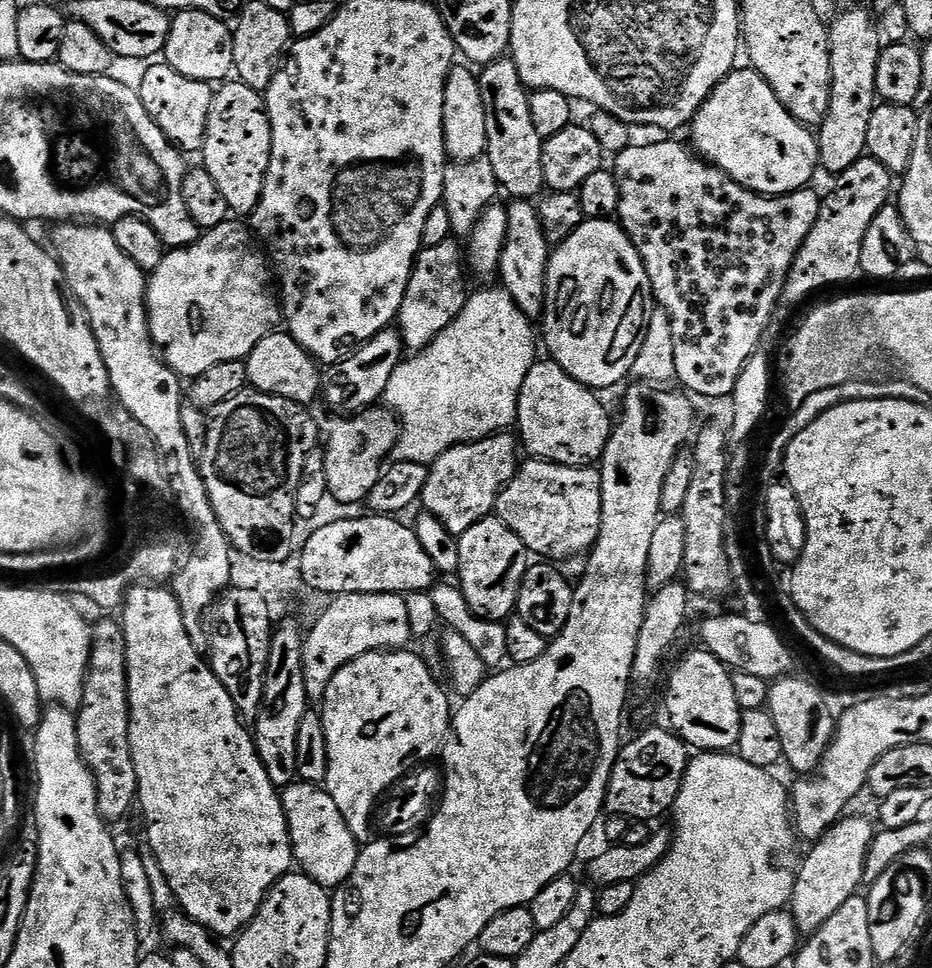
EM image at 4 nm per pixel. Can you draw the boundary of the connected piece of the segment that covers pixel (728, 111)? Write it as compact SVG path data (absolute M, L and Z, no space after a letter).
M759 78L742 81L713 106L712 113L696 132L696 148L695 151L703 159L715 168L721 168L731 180L738 182L743 188L749 188L757 196L769 198L790 196L807 189L811 185L812 175L821 167L817 137L784 109L772 87Z

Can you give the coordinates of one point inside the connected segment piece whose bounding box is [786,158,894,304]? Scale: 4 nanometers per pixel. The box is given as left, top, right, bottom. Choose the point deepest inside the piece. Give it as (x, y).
(831, 254)

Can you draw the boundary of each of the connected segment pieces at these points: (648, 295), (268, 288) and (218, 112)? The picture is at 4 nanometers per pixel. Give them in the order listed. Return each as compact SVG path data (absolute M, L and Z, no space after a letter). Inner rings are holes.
M593 228L596 228L593 232L577 234L551 253L548 262L551 311L546 316L548 325L544 336L542 332L542 344L566 374L588 388L601 390L633 375L650 323L648 303L651 305L654 297L646 266L623 228Z
M216 244L213 248L200 247L193 246L186 251L176 250L171 254L165 255L164 261L158 266L156 272L151 273L150 279L146 284L148 329L152 335L152 343L155 344L157 353L164 362L164 367L170 369L175 376L181 378L195 378L206 374L208 370L214 370L216 366L247 361L249 354L267 336L273 335L277 331L276 323L279 325L282 320L282 304L278 299L277 289L274 287L274 276L270 271L269 261L261 253L260 257L248 244Z
M232 83L224 86L229 88L221 87L221 92L211 97L202 168L214 178L214 186L222 192L229 209L235 215L237 212L240 216L251 217L264 197L264 183L274 164L272 127L265 97L245 84Z

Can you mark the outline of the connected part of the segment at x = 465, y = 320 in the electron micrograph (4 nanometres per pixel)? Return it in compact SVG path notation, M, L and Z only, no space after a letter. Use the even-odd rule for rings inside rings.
M497 290L497 292L473 291L468 297L468 305L464 307L458 319L442 333L431 347L425 349L419 356L413 357L412 362L410 360L401 362L394 370L394 378L390 378L390 386L386 386L383 403L398 417L402 429L400 442L396 445L395 455L397 457L401 456L399 459L406 464L427 464L431 466L435 464L438 457L446 454L450 449L456 448L459 444L472 444L475 440L484 440L488 436L499 436L507 433L511 429L508 427L513 427L516 424L520 391L530 374L533 364L537 363L538 360L538 356L536 356L538 336L537 333L536 336L532 333L532 328L534 328L533 321L529 320L526 314L522 314L522 310L518 310L514 298L510 298L508 292L503 290Z

